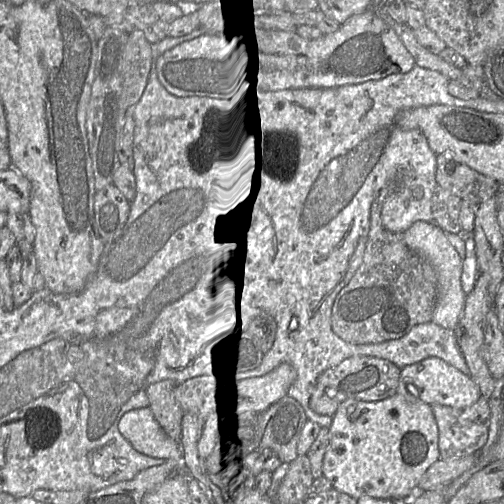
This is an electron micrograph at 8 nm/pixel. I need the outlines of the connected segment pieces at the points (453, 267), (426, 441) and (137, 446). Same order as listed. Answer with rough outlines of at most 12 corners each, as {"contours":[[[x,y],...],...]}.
{"contours":[[[414,222],[405,244],[436,272],[432,321],[456,331],[467,296],[463,259],[434,222]],[[397,392],[332,416],[323,477],[412,500],[438,459],[431,405]],[[149,407],[126,412],[118,430],[136,451],[182,460],[179,441]]]}

